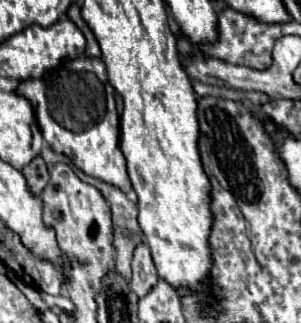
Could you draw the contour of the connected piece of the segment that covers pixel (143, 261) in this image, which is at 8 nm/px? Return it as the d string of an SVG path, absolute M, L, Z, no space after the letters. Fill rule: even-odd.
M139 242L135 246L131 268L133 268L133 276L129 282L131 292L135 292L137 296L145 296L155 286L155 282L159 280L159 276L155 272L155 264L151 260L151 252L149 252L145 242Z

